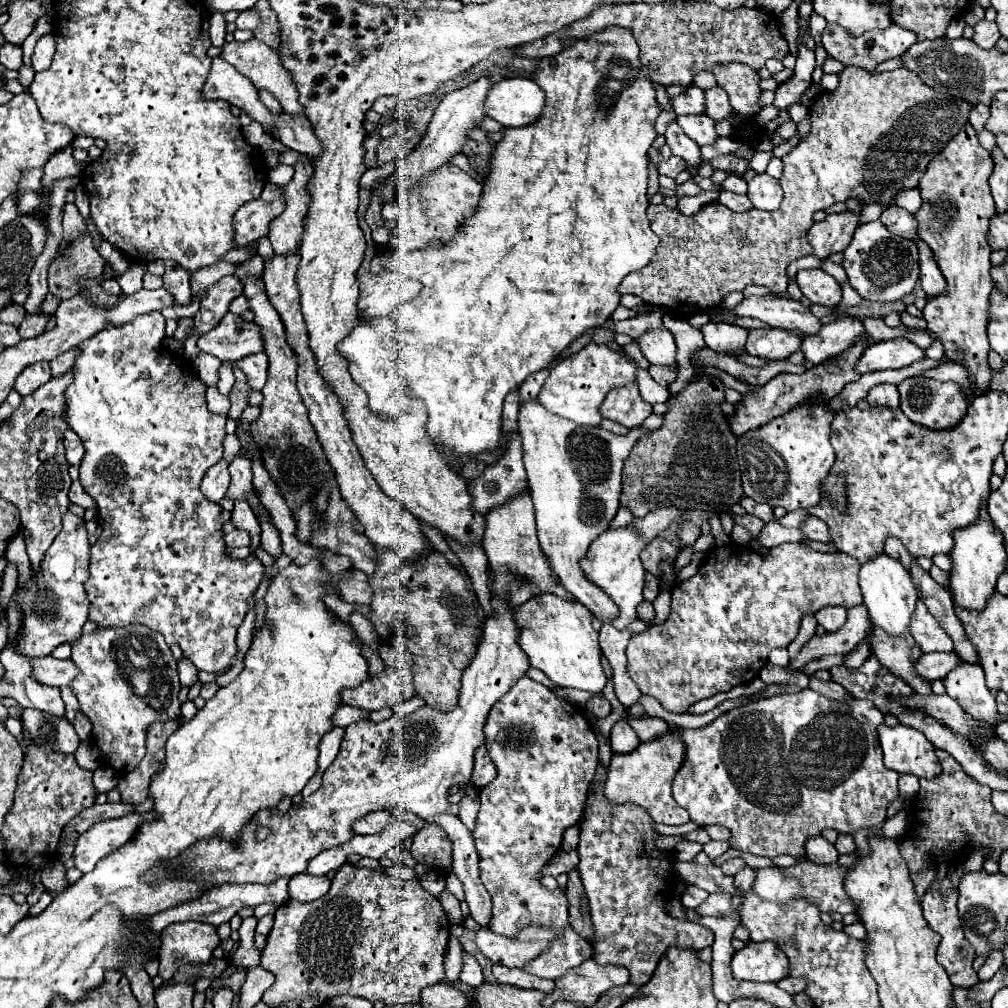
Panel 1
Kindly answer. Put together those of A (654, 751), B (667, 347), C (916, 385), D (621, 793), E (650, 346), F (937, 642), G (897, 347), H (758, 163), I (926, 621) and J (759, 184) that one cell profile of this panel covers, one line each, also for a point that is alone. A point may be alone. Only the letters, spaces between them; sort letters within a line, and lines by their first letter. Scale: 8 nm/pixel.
A D
B E
C
F I
G
H
J

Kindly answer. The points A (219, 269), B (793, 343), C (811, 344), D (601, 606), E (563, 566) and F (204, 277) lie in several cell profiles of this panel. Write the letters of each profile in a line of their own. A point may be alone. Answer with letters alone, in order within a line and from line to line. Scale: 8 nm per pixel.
A F
B
C
D E

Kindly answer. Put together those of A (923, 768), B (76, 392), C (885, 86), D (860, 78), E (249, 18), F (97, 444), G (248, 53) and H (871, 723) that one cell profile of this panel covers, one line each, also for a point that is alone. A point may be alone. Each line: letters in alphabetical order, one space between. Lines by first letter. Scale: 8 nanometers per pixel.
A
B F
C D
E
G
H

